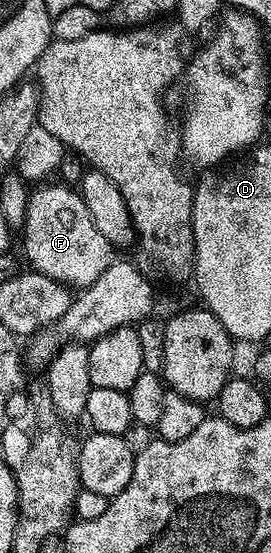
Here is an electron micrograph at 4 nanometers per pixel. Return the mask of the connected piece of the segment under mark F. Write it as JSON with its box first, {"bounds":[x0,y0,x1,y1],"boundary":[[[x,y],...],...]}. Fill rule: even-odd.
{"bounds":[23,185,115,289],"boundary":[[[41,185],[41,187],[32,192],[29,196],[29,204],[27,205],[27,217],[25,218],[25,226],[23,228],[23,236],[25,235],[25,259],[32,270],[43,273],[47,277],[51,277],[55,281],[65,284],[70,289],[84,289],[90,287],[95,280],[101,276],[103,269],[107,269],[115,262],[115,248],[113,244],[107,241],[107,237],[103,237],[103,233],[99,233],[99,228],[95,226],[95,221],[91,221],[91,213],[87,213],[87,205],[81,200],[80,194],[72,186],[60,185],[61,187],[45,187],[49,185]]]}

